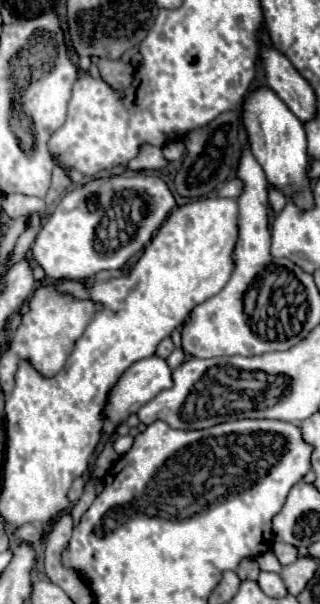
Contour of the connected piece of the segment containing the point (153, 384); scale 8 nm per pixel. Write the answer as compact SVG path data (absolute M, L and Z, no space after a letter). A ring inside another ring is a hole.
M149 356L145 360L139 360L137 364L133 364L123 376L121 380L115 384L115 388L111 390L109 394L109 402L107 402L107 408L105 408L105 414L107 414L107 420L105 420L105 434L107 432L113 432L115 426L119 422L123 422L125 418L129 418L133 412L137 412L145 402L149 402L157 392L165 390L165 388L171 388L173 386L173 370L169 368L167 360L165 358L159 358L159 356Z

